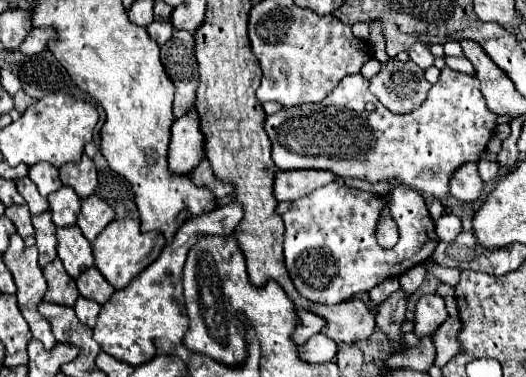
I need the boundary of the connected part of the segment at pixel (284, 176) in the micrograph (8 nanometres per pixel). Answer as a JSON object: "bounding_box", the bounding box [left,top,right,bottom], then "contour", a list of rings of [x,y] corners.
{"bounding_box":[275,171,337,201],"contour":[[[277,171],[275,173],[275,199],[277,201],[297,201],[313,189],[337,181],[337,175],[327,171]]]}

